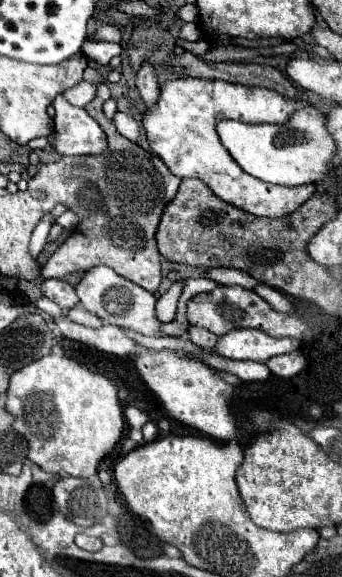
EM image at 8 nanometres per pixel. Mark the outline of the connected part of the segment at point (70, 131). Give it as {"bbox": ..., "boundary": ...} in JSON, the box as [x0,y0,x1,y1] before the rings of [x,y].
{"bbox":[53,94,107,156],"boundary":[[[63,94],[53,100],[55,106],[55,150],[61,156],[91,156],[107,150],[107,138],[101,126],[83,110],[67,102]]]}

